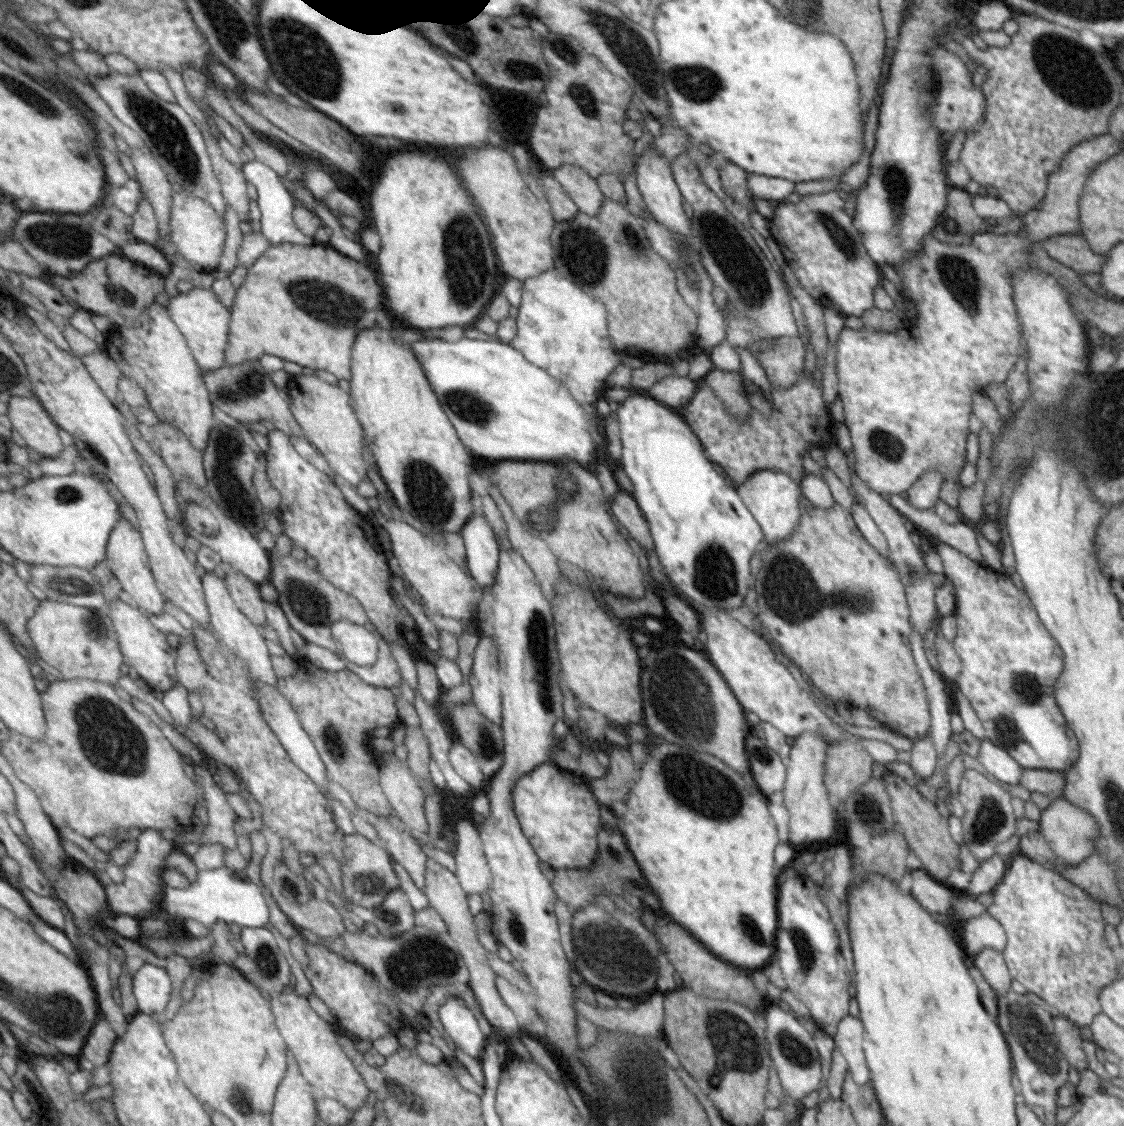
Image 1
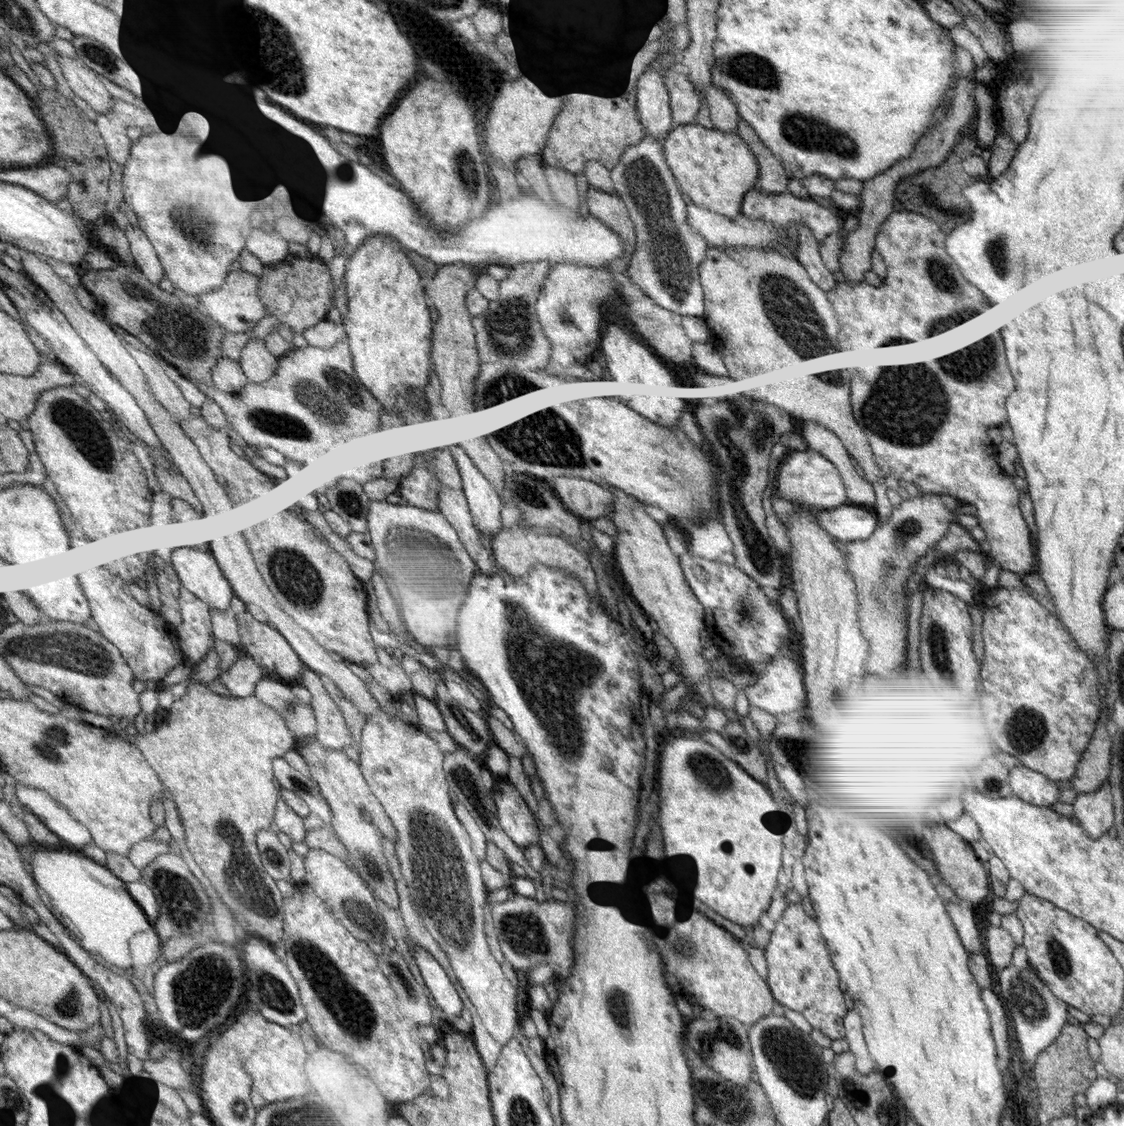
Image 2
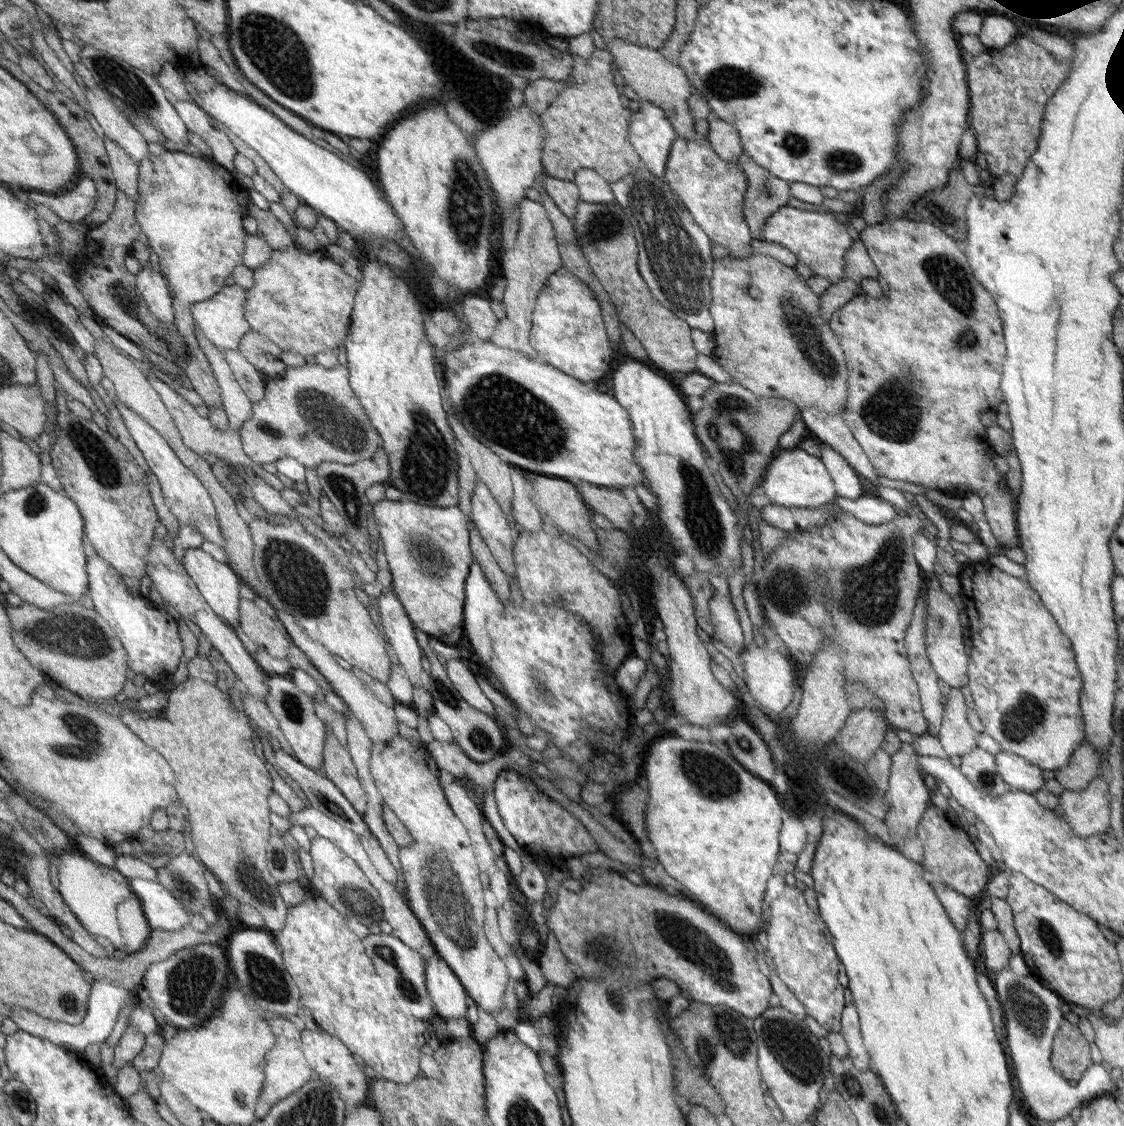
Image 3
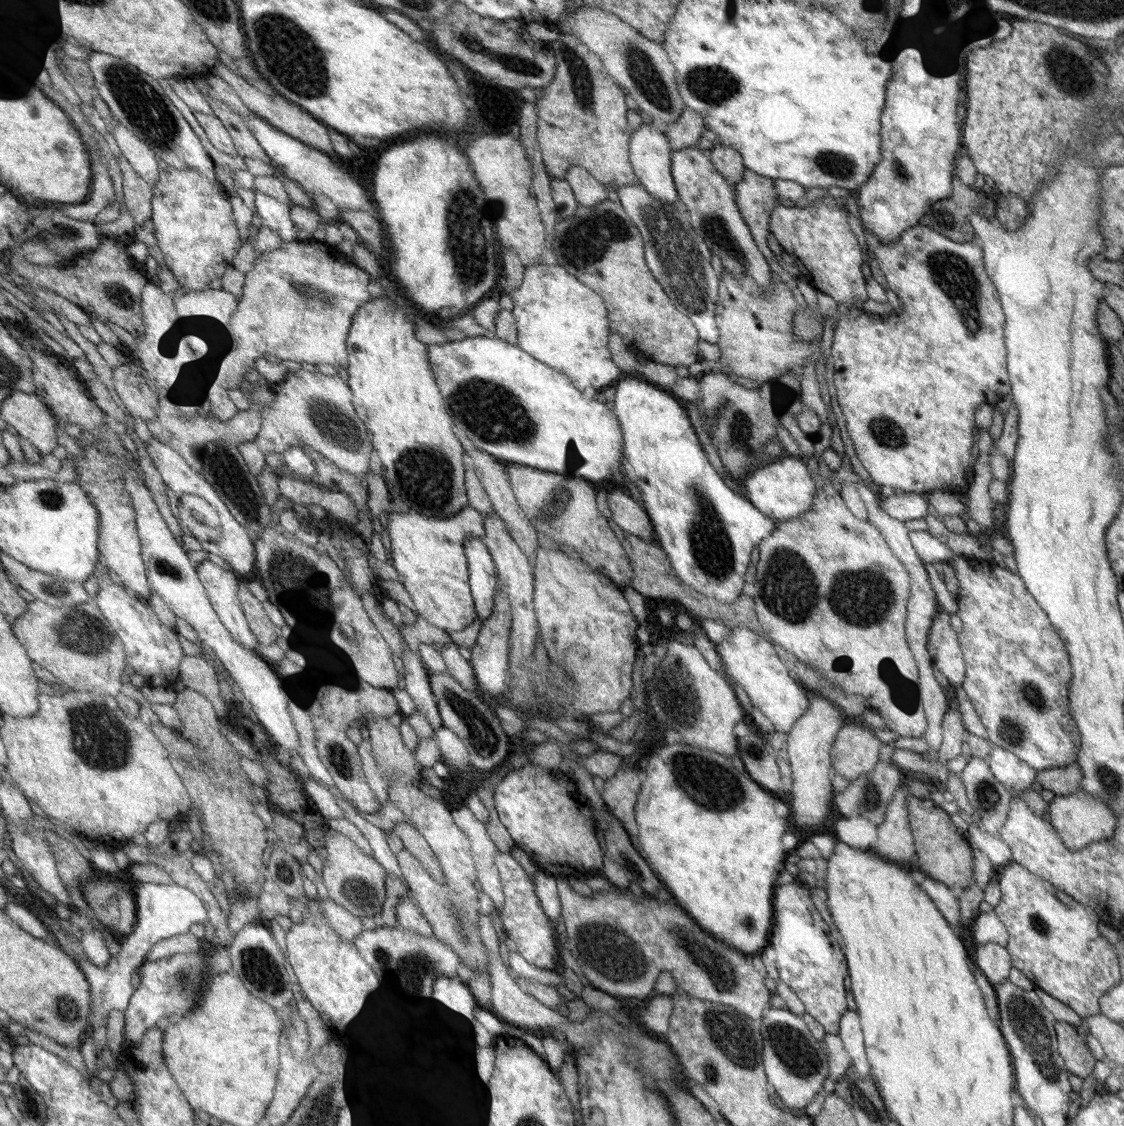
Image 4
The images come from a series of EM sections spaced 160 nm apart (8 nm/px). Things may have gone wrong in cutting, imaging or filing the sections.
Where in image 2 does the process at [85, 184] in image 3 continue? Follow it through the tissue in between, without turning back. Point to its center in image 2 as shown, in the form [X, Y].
[52, 183]

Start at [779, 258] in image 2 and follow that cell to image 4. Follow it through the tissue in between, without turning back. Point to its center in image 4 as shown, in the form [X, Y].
[757, 342]

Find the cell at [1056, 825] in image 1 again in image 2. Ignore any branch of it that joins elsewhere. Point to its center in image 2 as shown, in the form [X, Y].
[1094, 810]

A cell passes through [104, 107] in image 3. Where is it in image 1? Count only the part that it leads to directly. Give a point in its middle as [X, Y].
[152, 176]

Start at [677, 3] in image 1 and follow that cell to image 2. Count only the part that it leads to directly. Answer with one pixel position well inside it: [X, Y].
[839, 79]

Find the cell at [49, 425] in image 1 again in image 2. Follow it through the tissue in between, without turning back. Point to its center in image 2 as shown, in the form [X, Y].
[16, 398]

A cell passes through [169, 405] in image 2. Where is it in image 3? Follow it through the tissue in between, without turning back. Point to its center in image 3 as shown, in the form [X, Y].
[198, 434]

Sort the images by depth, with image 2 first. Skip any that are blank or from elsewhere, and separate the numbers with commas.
2, 3, 4, 1

